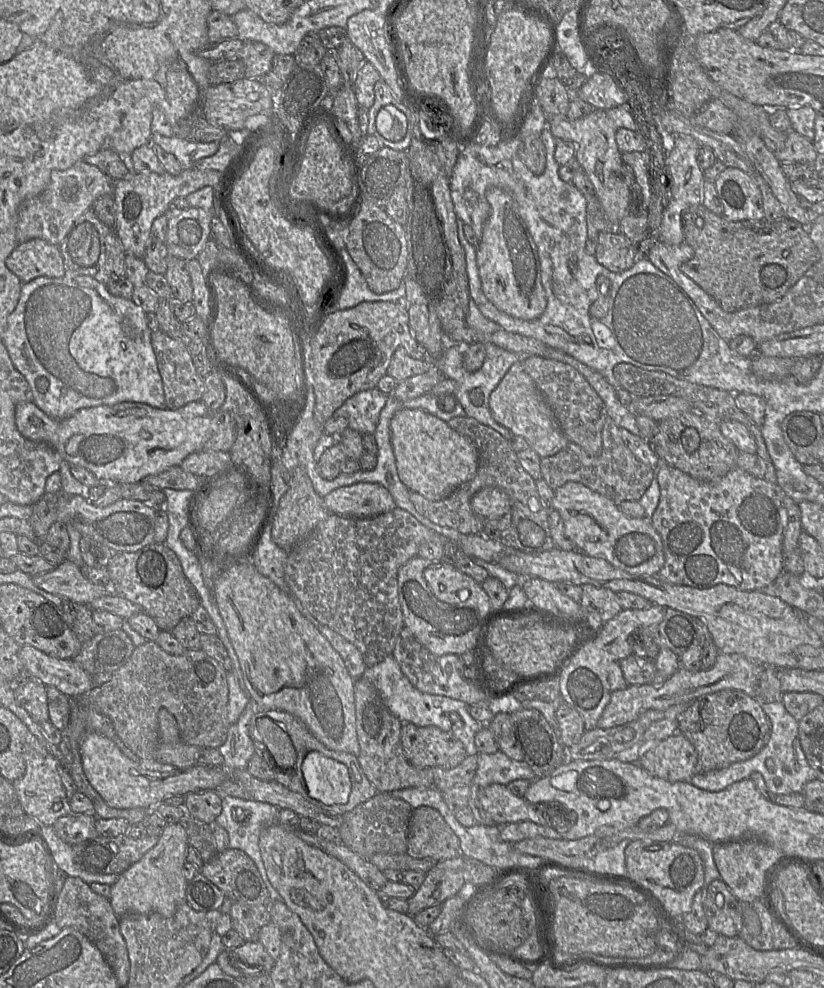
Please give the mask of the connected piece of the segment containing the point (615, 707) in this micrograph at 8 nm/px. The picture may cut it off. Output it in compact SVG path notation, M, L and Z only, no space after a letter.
M719 653L717 658L716 658L716 661L715 661L714 665L711 668L709 668L708 670L699 670L699 671L693 672L693 671L686 670L684 668L679 668L661 686L653 686L651 684L627 686L624 689L616 690L616 691L611 693L610 700L609 700L608 704L606 705L606 707L604 708L600 718L597 721L597 728L606 729L606 728L612 728L612 727L615 727L615 726L619 726L619 725L622 725L622 724L625 724L625 723L628 723L628 722L631 722L631 721L635 720L640 714L642 714L643 712L645 712L647 710L666 710L667 708L669 708L673 705L689 704L690 702L692 702L693 700L695 700L695 699L697 699L701 696L704 696L704 695L707 695L707 694L712 694L712 693L722 691L722 690L739 690L739 691L742 691L742 692L746 693L747 695L749 695L751 697L754 697L754 693L756 691L756 686L758 686L758 679L760 679L760 675L762 674L762 672L764 672L766 670L767 667L776 667L776 666L762 665L762 664L753 662L753 661L745 658L742 655L735 654L735 653L732 653L732 654Z

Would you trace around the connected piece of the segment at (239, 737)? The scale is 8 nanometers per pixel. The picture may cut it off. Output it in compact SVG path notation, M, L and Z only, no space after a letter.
M250 699L237 722L229 726L225 742L218 747L226 770L245 769L249 759L256 752L250 737L250 721L255 712L256 704Z

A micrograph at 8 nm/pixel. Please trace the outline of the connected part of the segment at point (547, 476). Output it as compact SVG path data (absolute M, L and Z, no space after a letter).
M608 416L602 429L600 455L589 455L579 445L569 442L555 455L541 458L540 469L542 478L554 491L569 481L578 482L607 497L616 505L623 501L639 501L654 477L654 469L643 464L624 445L619 427Z

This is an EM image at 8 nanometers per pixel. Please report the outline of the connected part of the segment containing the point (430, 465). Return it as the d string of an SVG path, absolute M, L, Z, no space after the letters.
M401 409L390 423L391 443L396 459L397 472L404 485L431 501L449 496L462 484L470 481L478 469L479 453L472 440L453 430L444 420L420 409Z

